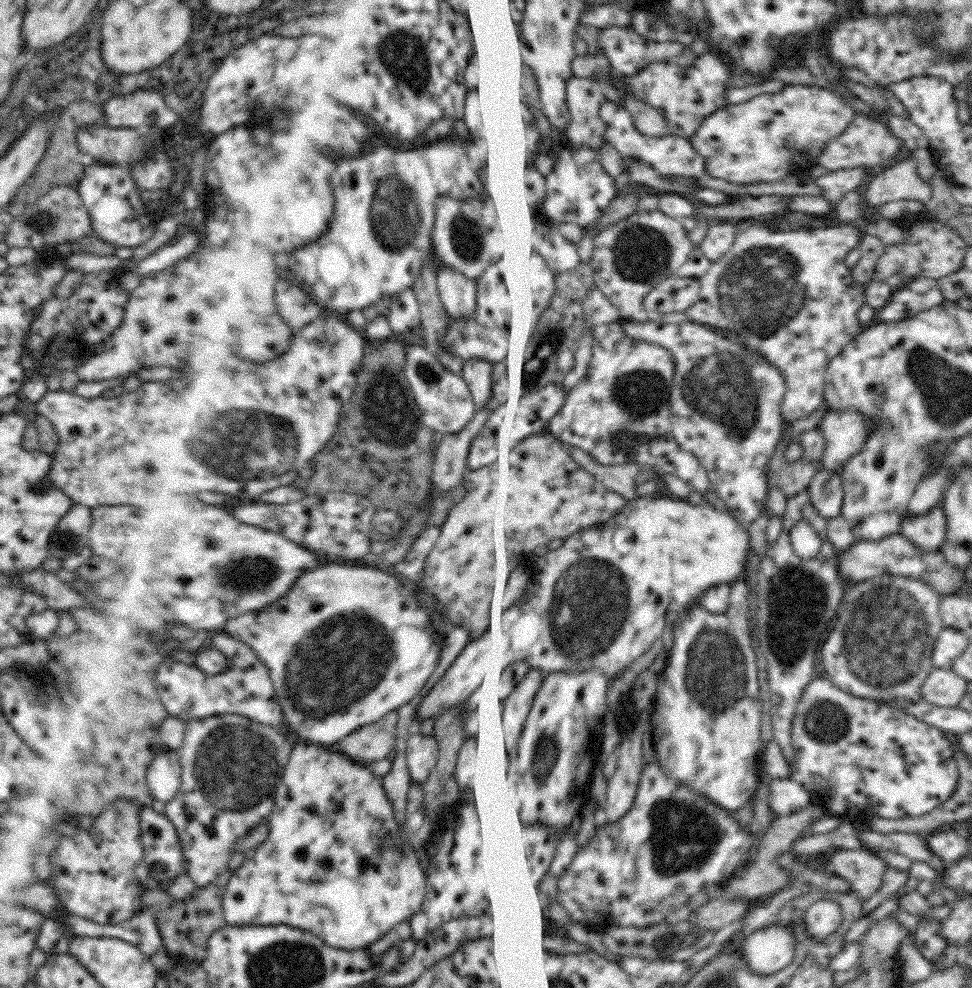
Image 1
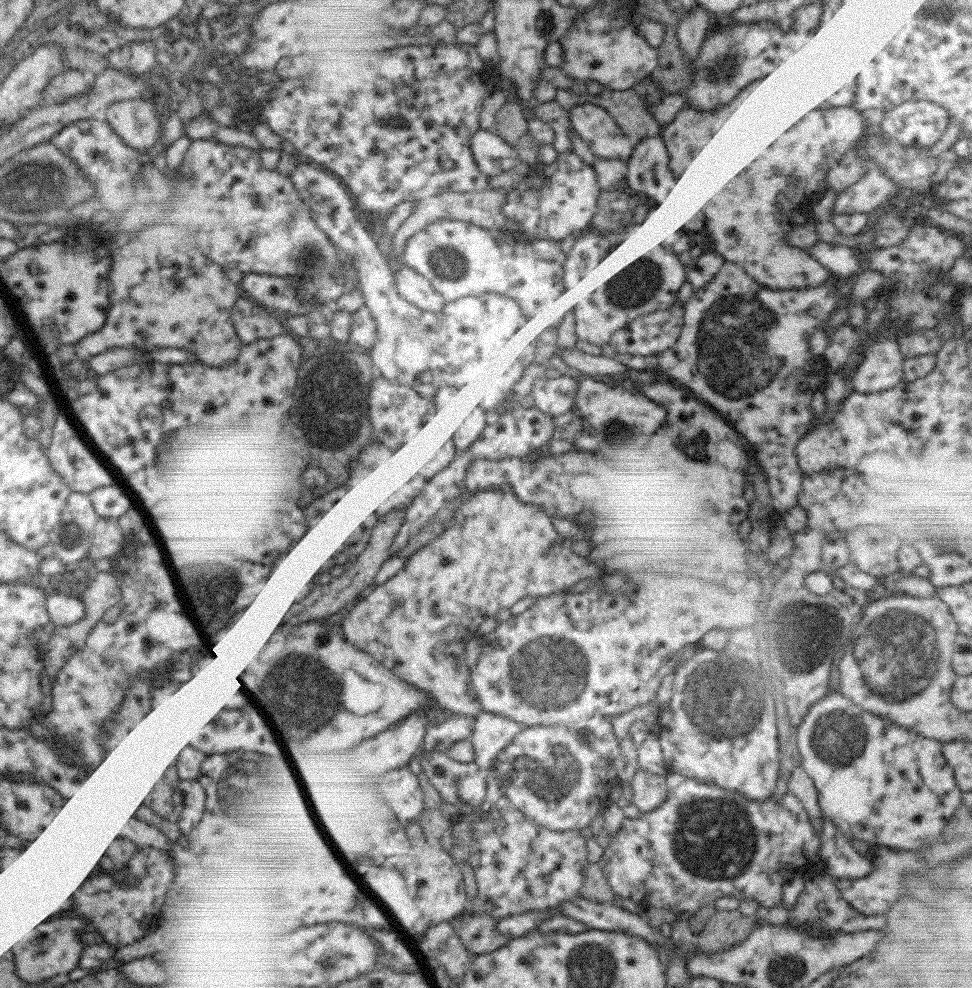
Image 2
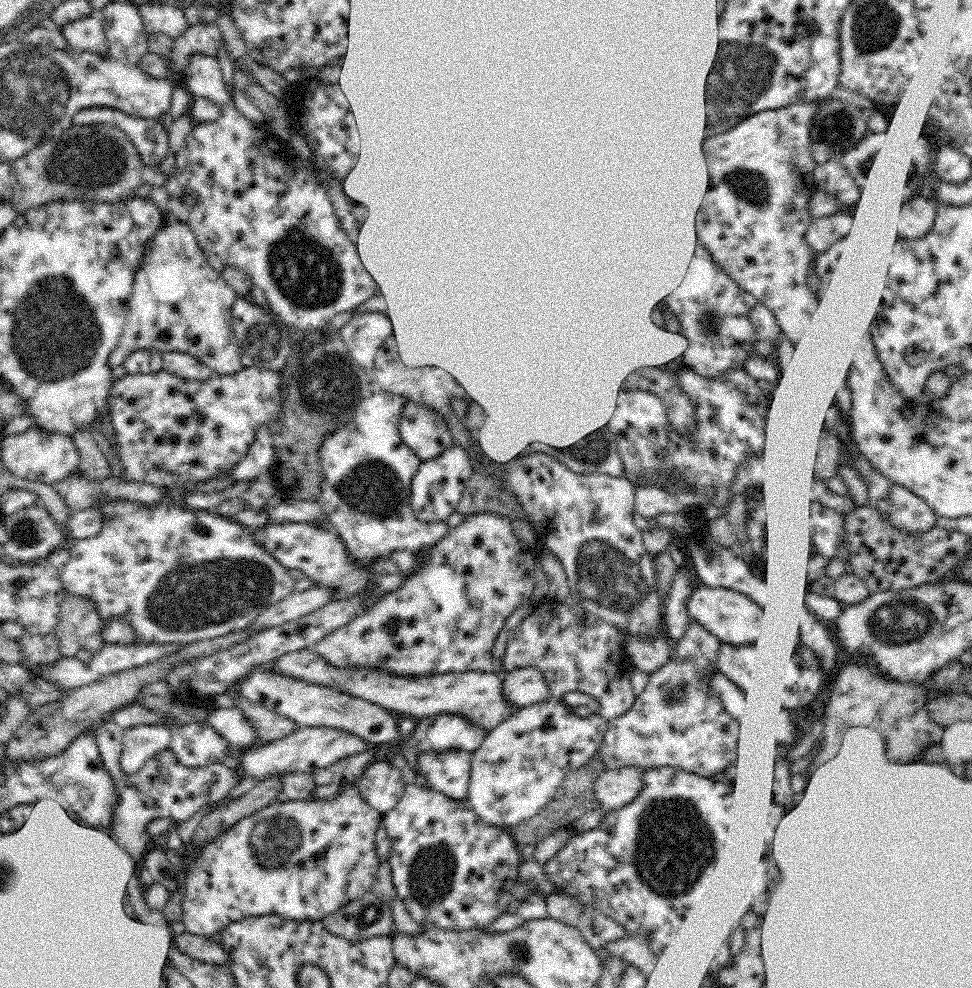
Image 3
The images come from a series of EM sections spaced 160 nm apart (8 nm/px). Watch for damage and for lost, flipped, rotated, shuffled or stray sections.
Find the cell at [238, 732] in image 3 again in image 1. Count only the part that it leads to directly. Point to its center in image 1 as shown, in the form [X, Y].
[189, 694]

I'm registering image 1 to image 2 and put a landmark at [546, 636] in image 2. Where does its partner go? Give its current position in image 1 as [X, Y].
[589, 569]

